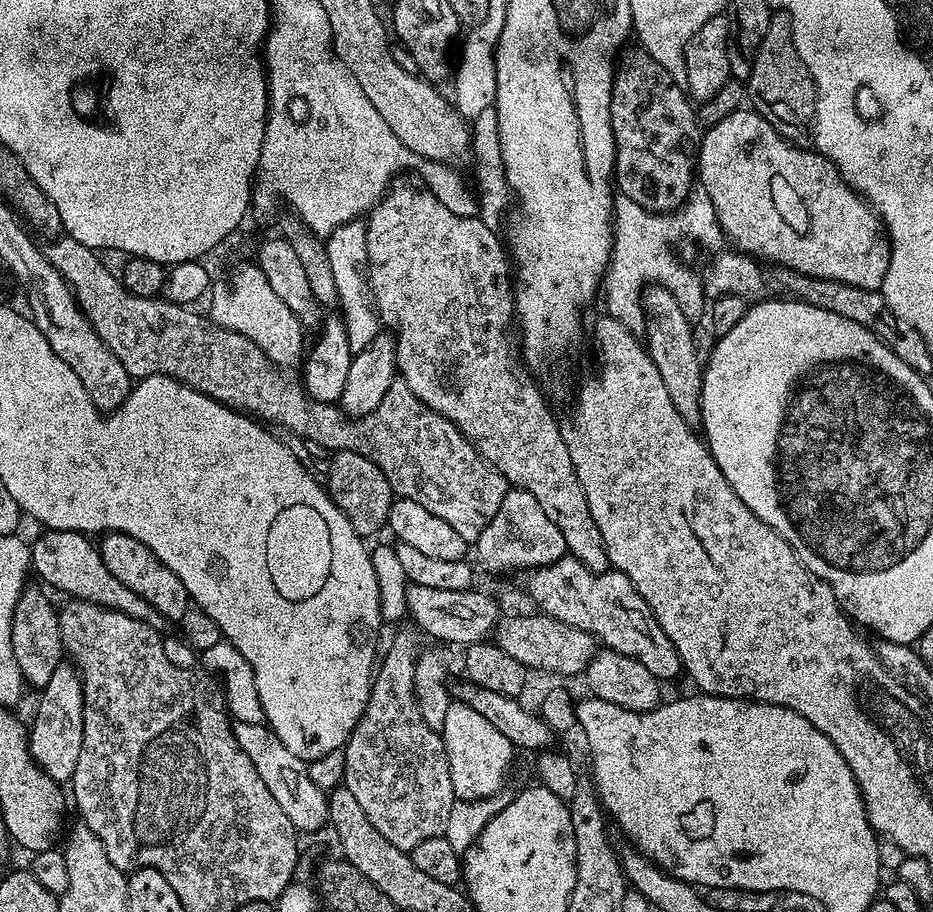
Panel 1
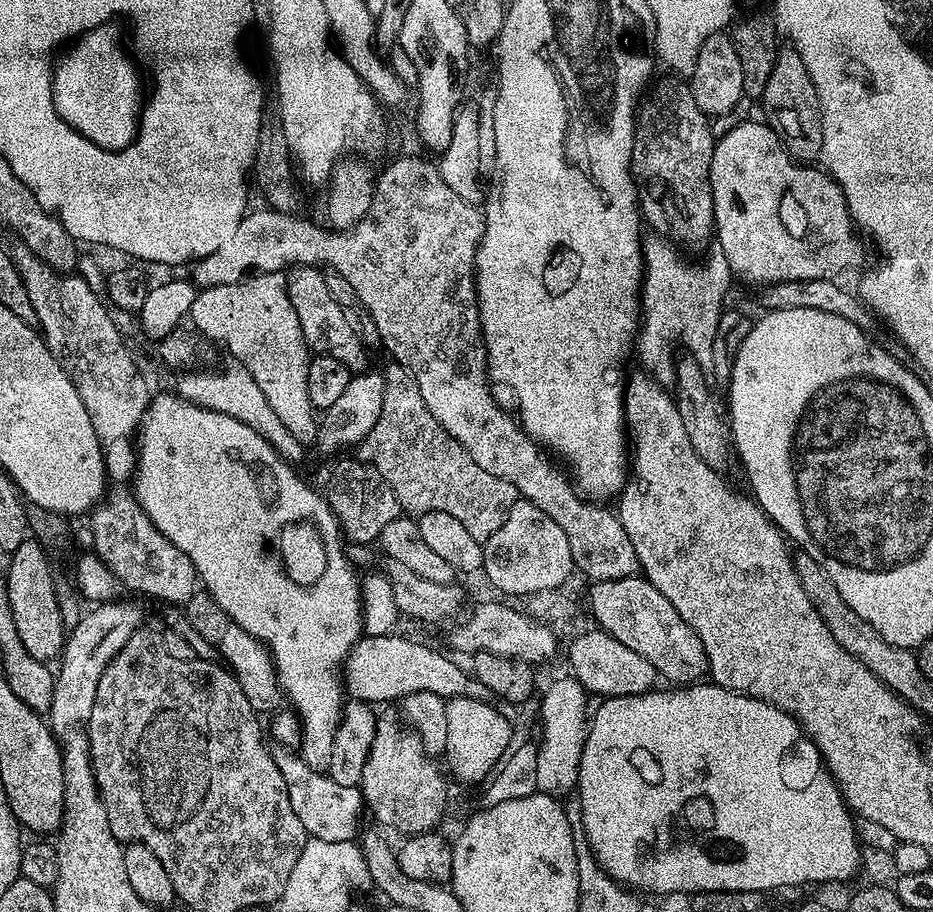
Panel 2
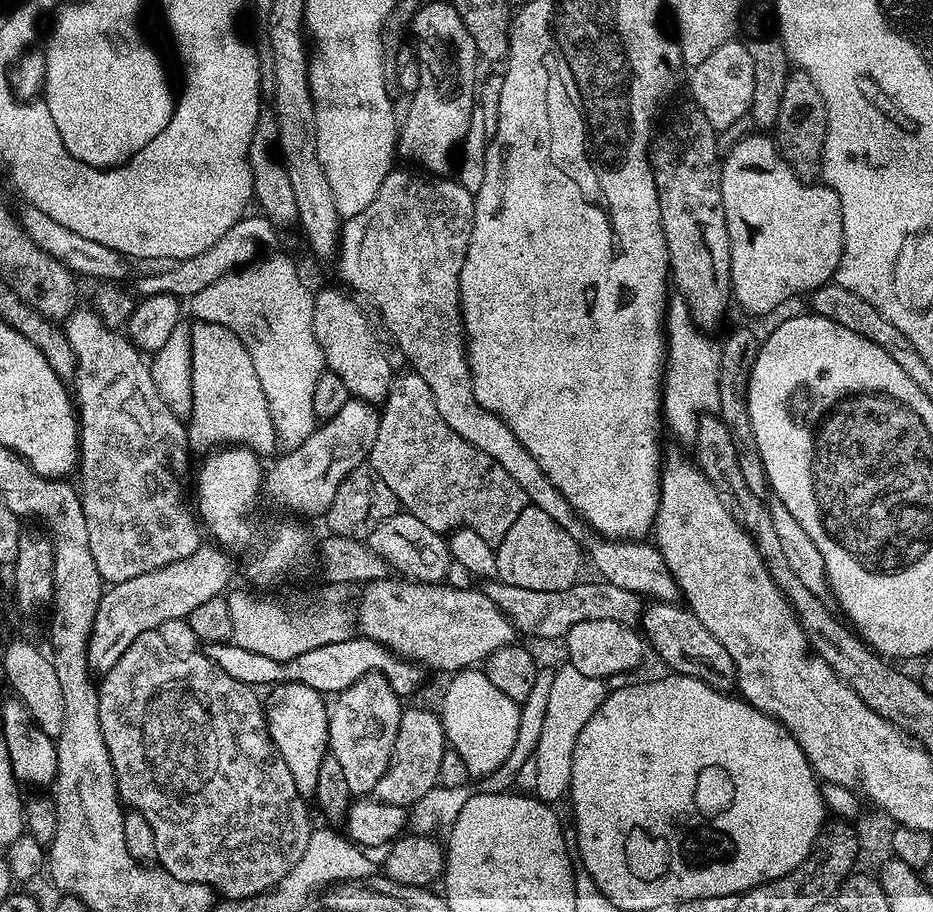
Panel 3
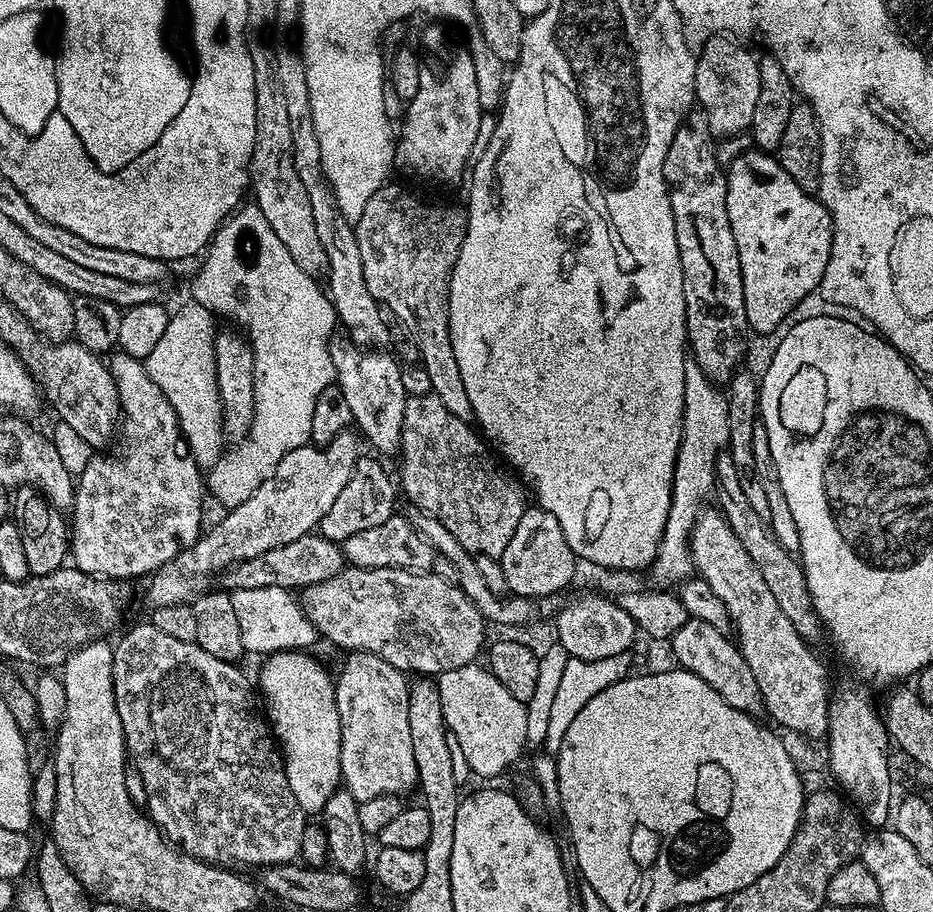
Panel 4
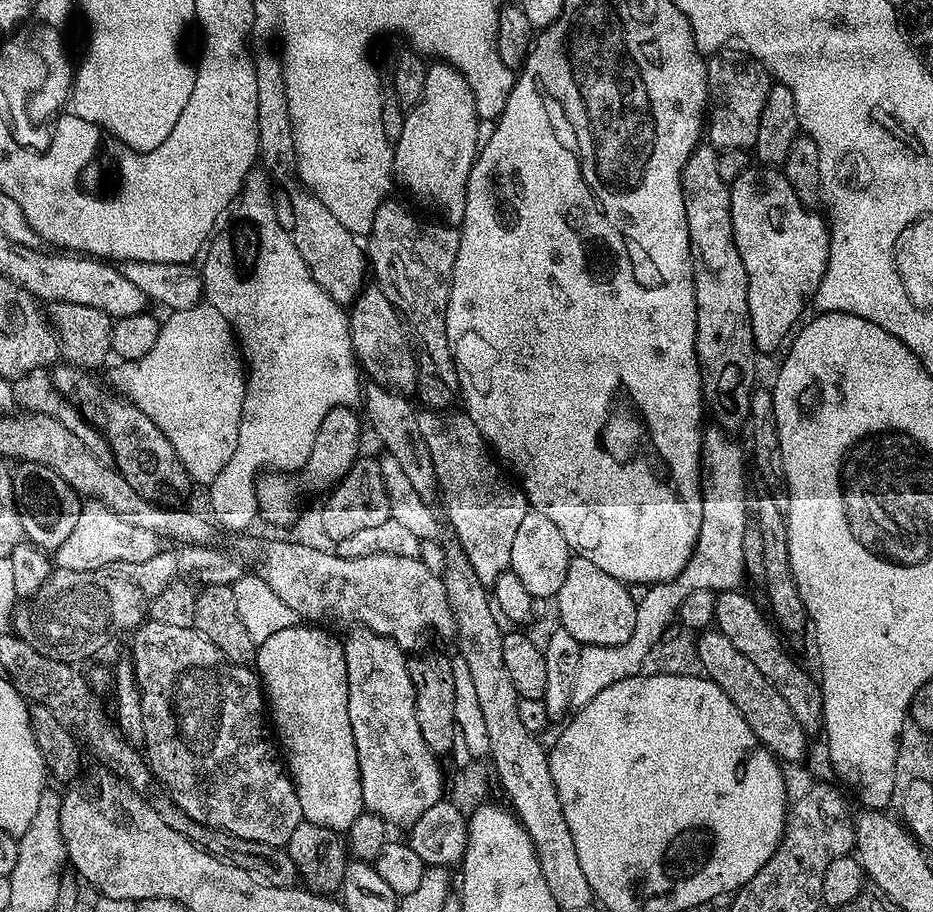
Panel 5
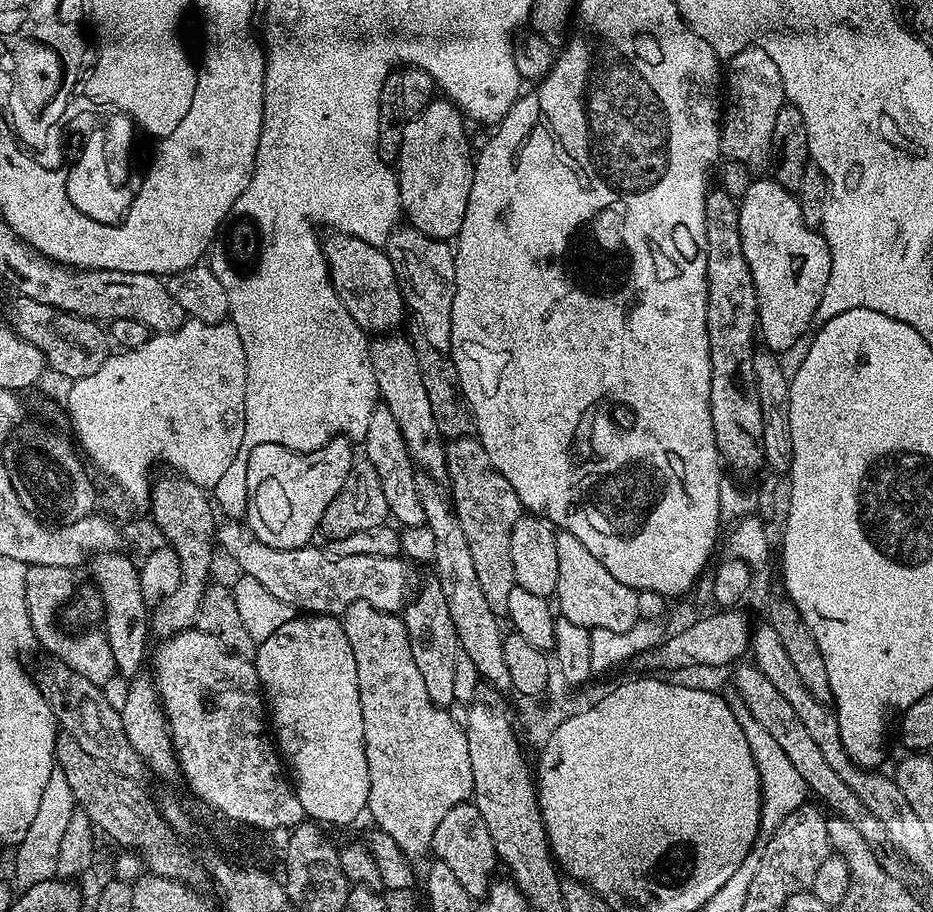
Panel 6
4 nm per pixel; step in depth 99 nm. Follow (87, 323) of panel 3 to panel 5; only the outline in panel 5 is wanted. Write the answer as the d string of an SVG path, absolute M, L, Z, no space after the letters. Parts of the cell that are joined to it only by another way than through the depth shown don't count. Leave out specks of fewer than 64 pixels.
M88 502L81 507L78 514L78 526L62 546L54 553L56 568L66 570L98 570L98 566L110 566L110 562L146 562L146 558L154 558L162 551L162 540L150 530L142 530L142 526L134 526L131 518L119 516L104 504Z

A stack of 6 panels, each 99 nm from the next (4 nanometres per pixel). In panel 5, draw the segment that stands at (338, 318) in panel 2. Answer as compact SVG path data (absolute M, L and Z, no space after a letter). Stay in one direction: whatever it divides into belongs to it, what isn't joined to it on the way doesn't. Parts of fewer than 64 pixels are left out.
M372 382L362 392L362 409L364 408L365 412L363 415L366 420L366 415L368 415L368 420L372 423L377 438L384 443L383 451L389 456L398 458L398 466L402 466L402 471L408 475L414 490L418 490L418 494L422 494L424 500L432 502L438 496L434 464L430 462L430 450L426 450L422 430L418 430L417 409L412 409L412 404L408 400L411 399L407 395Z

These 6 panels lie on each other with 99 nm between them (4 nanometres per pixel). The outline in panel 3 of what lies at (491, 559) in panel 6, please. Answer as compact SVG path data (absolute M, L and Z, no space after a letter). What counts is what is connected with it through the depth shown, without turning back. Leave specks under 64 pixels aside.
M411 370L393 375L370 463L382 482L394 490L401 509L441 534L469 528L495 546L518 522L518 514L529 507L526 490L499 462L450 430L438 414L430 386Z

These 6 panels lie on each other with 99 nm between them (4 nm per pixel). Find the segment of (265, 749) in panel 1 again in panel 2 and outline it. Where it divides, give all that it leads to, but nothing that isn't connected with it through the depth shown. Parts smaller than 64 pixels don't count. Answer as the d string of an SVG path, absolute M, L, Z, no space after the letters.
M276 746L271 749L271 753L278 770L282 770L286 794L290 794L290 806L294 806L294 814L298 814L298 822L302 822L309 837L322 842L356 840L360 811L363 813L366 808L364 794L359 787L338 786L338 782L334 782L331 776L306 766L304 757L291 747Z

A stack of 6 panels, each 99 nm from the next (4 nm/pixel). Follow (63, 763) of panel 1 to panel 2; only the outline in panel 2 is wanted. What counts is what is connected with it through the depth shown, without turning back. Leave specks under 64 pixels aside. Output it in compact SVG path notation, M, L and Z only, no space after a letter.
M121 602L97 603L92 608L93 612L85 611L80 619L67 633L64 650L58 657L60 669L55 669L53 682L53 702L46 713L47 723L57 737L67 737L68 733L83 729L90 718L90 710L94 710L94 698L98 694L98 682L102 682L102 674L106 674L106 666L110 666L113 658L130 642L135 632L141 631L140 612L132 604L120 604Z

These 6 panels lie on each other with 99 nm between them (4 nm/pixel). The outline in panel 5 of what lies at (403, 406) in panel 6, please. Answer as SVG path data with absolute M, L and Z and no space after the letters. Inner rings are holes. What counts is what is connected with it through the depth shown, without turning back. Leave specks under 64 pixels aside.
M375 286L366 287L352 301L348 312L348 325L352 348L363 375L371 381L381 384L383 388L391 388L401 394L412 394L416 391L418 366L416 356L408 345L409 333L405 321L396 307ZM405 332L405 333L404 333Z

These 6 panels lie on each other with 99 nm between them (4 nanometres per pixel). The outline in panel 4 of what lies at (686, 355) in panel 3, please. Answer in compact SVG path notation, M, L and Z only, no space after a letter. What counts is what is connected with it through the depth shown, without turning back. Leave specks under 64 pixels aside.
M695 362L686 363L684 379L684 417L678 446L678 458L672 483L672 505L667 515L666 530L655 559L650 565L652 580L657 587L687 579L692 572L690 537L700 503L713 495L716 487L716 460L727 449L730 438L730 418L726 418L728 397Z

